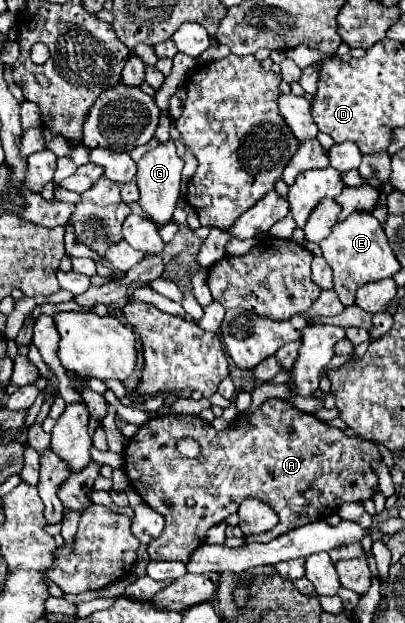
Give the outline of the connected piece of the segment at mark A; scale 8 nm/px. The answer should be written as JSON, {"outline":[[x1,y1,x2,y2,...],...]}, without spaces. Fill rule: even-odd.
{"outline":[[266,400,254,414,242,416,232,428,224,432,216,432,212,424,204,422,198,416,150,418,138,428,138,432,128,440,124,448,124,472,132,488,152,510,162,514,166,520,166,528,156,538,156,542,148,544,150,560,178,560,184,564,190,560,190,554,204,544,206,530,224,522,226,516,234,514,244,498,258,498,270,504,270,508,280,518,280,522,270,531,245,536,246,544,268,543,276,536,290,532,302,524,328,518,344,502,364,502,372,498,378,488,378,474,372,470,374,460,382,460,374,442,362,440,360,436,350,438,342,434,342,430,322,424,318,418,292,408,284,400],[186,436,194,438,202,448,202,454,196,460,186,458,176,450,178,440],[166,498,172,502,170,508,162,504,162,500],[186,498,194,498,196,504,188,508]]}

